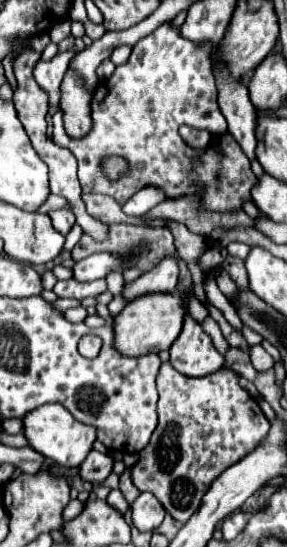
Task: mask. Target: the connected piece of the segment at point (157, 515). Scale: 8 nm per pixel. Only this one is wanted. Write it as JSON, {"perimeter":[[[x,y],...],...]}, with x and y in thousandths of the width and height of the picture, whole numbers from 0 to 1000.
{"perimeter":[[[495,899],[460,921],[460,951],[481,969],[537,969],[578,943],[571,925],[530,899]]]}

